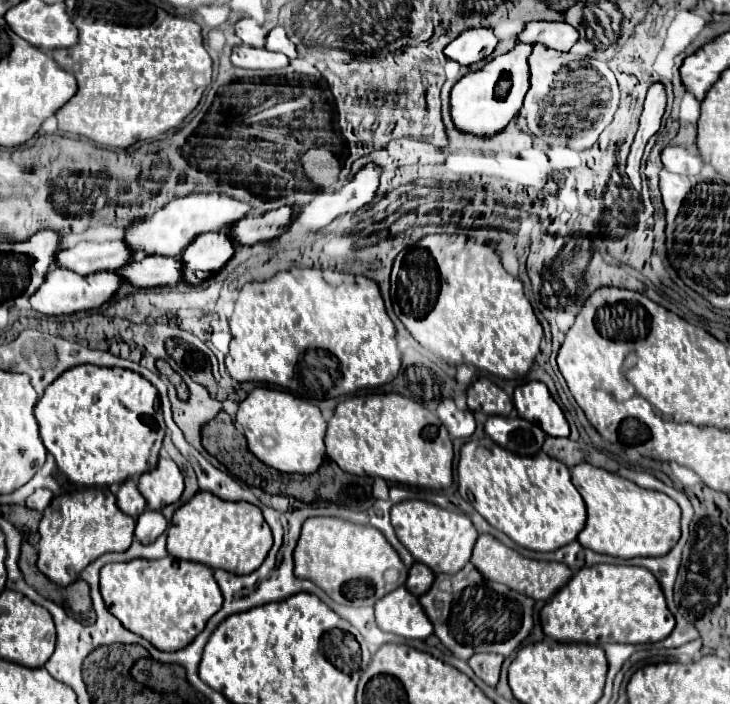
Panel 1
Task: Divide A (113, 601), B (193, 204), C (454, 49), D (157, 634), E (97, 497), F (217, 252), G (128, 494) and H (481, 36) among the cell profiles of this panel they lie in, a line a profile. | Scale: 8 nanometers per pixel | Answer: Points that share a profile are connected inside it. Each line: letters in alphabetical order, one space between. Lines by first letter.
A D
B
C H
E
F
G

